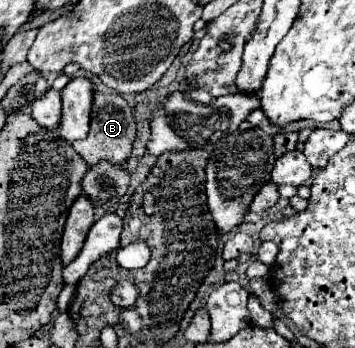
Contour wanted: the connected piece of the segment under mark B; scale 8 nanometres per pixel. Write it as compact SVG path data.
M97 90L95 100L93 100L93 112L91 112L91 130L89 136L85 140L77 140L71 146L75 148L77 154L81 154L81 158L95 166L97 162L105 160L105 162L113 162L117 164L125 164L127 158L131 156L133 144L137 138L137 124L133 118L133 110L127 104L127 100L121 98L121 94L115 92L101 92Z

